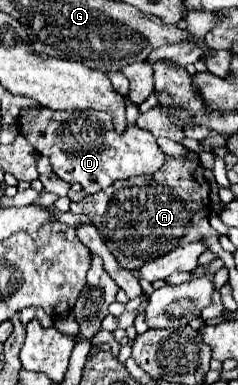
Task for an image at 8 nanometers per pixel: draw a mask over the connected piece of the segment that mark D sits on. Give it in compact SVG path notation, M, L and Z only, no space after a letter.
M34 108L22 112L18 124L28 142L50 160L52 172L68 184L78 182L86 194L96 194L116 180L128 180L140 174L152 176L164 164L164 154L148 130L128 124L124 134L116 134L114 130L106 132L106 112L54 112Z

